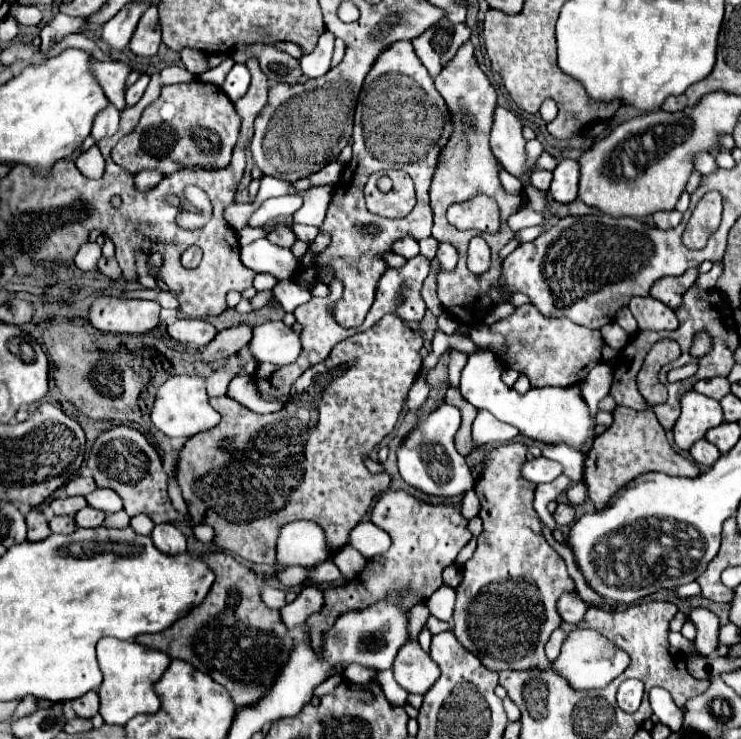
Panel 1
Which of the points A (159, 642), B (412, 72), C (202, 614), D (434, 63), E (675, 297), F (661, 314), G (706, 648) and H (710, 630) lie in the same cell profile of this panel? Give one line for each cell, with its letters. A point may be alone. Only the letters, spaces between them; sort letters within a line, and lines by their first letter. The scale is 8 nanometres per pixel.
A C
B
D
E
F
G H

